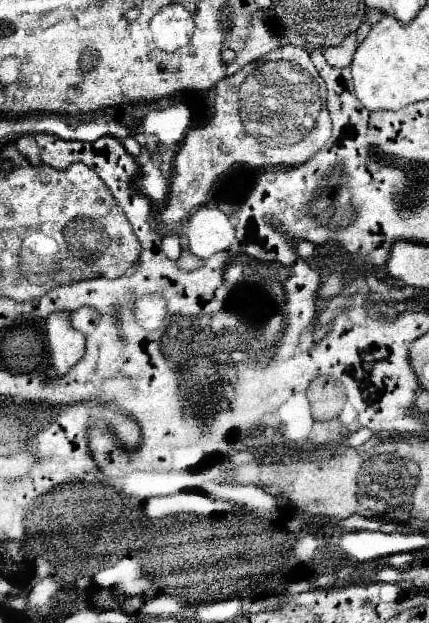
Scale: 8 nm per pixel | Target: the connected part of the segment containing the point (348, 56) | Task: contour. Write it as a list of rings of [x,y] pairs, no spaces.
[[[362,22],[360,28],[356,32],[352,32],[340,46],[336,46],[336,48],[324,48],[324,56],[326,56],[328,64],[340,66],[340,68],[350,66],[356,46],[366,38],[368,32],[370,32],[370,24],[368,22]]]

